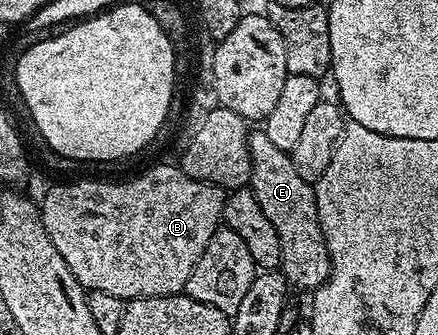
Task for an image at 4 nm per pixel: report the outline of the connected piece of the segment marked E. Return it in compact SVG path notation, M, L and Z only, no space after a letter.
M252 130L247 140L251 158L249 189L257 197L257 205L261 205L261 213L265 213L273 229L277 229L277 241L281 241L279 269L292 288L313 291L327 280L331 271L325 233L321 233L321 221L317 217L314 186L297 173L290 154L277 149L264 131Z

